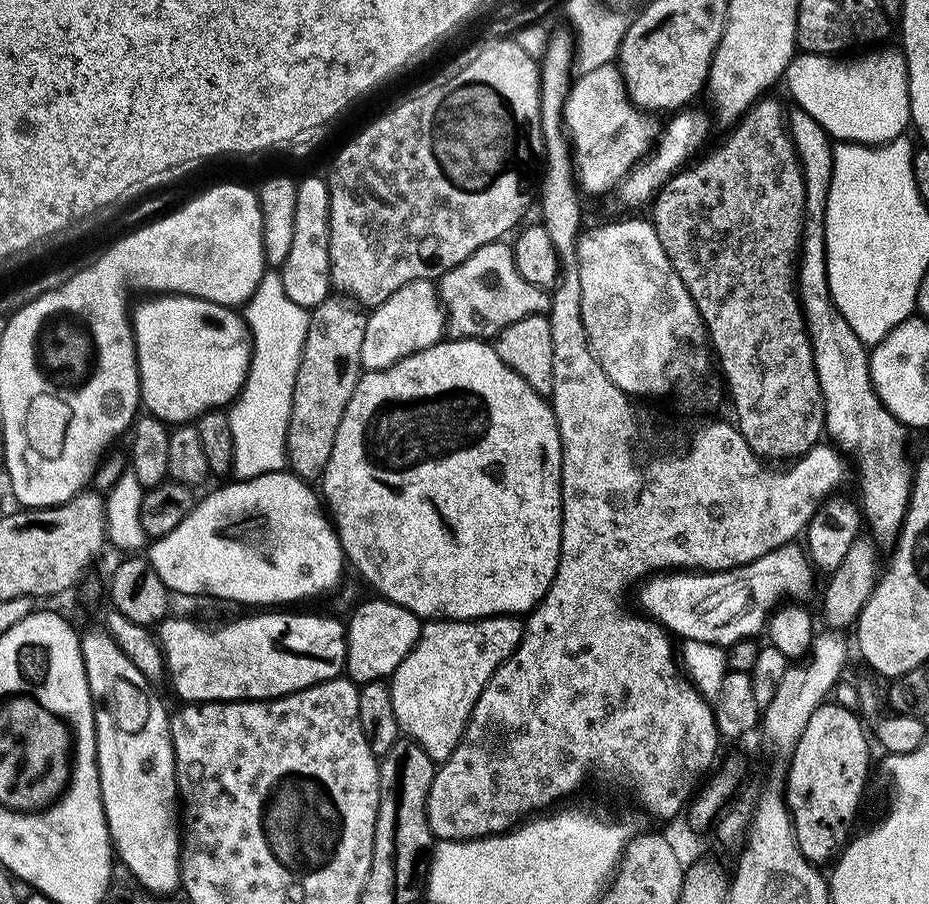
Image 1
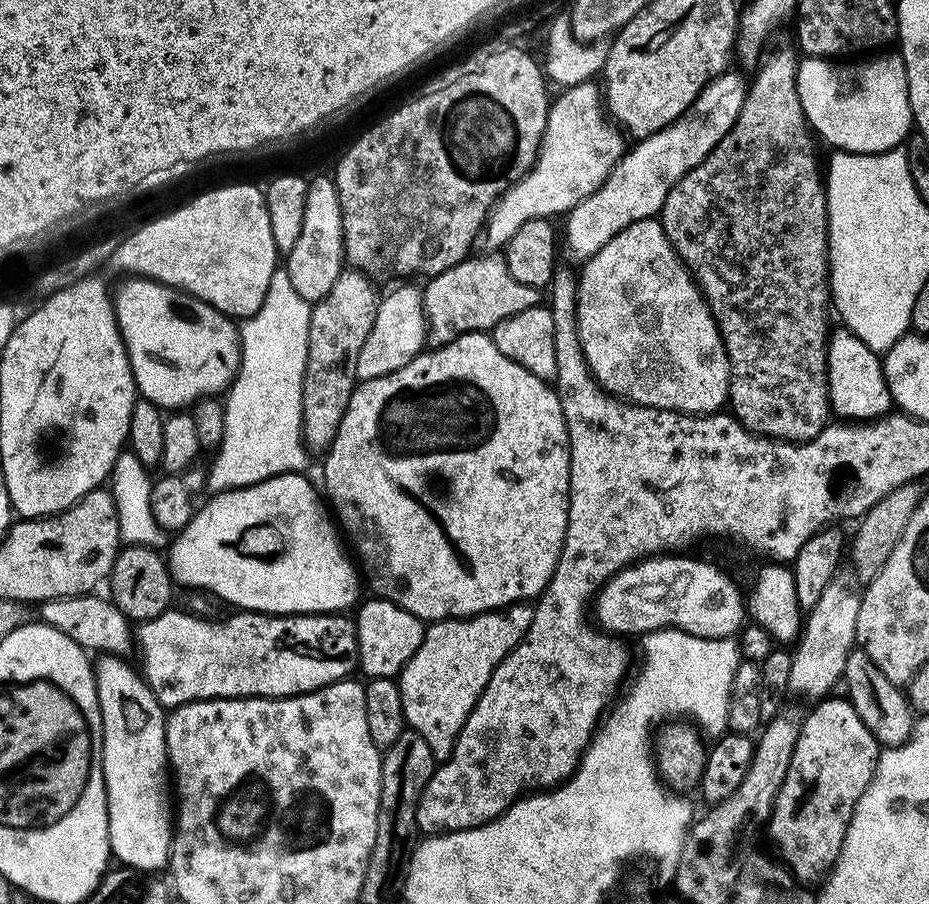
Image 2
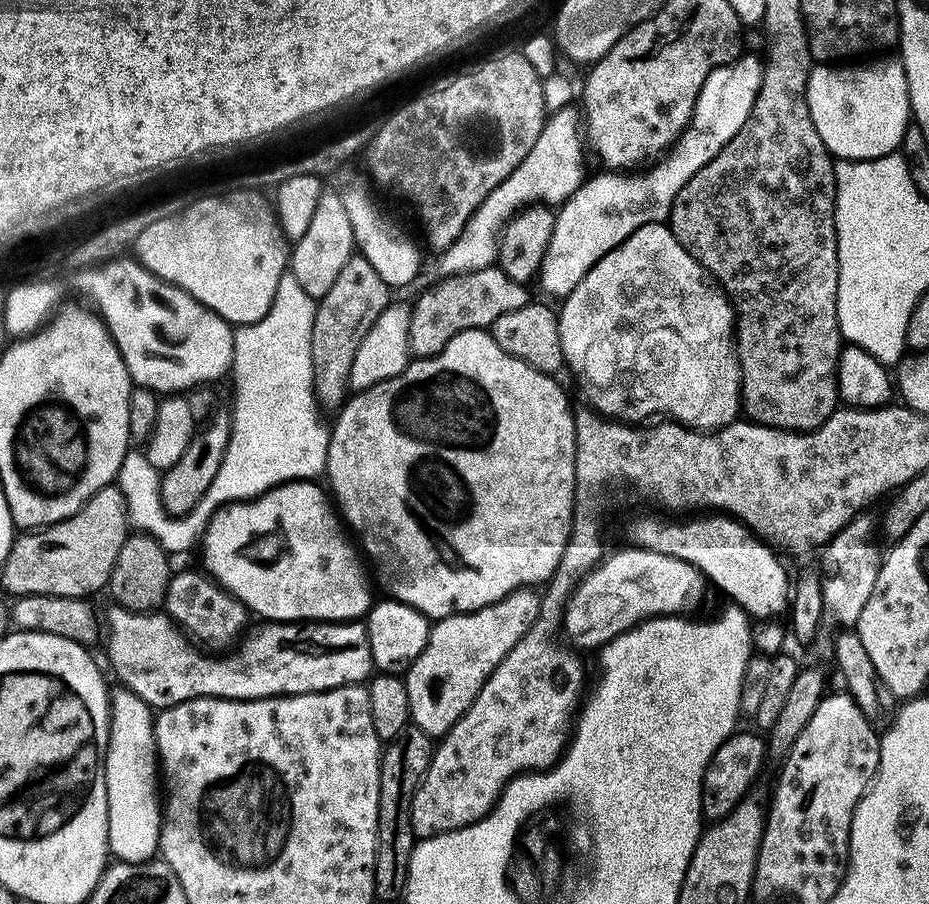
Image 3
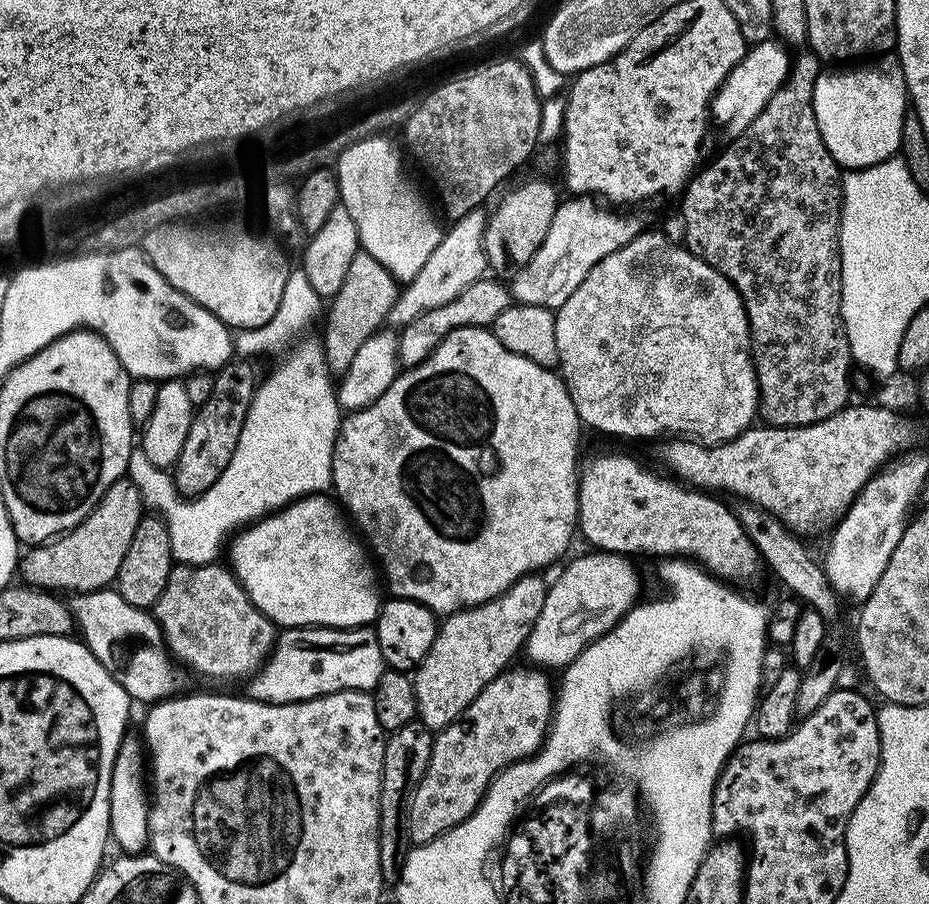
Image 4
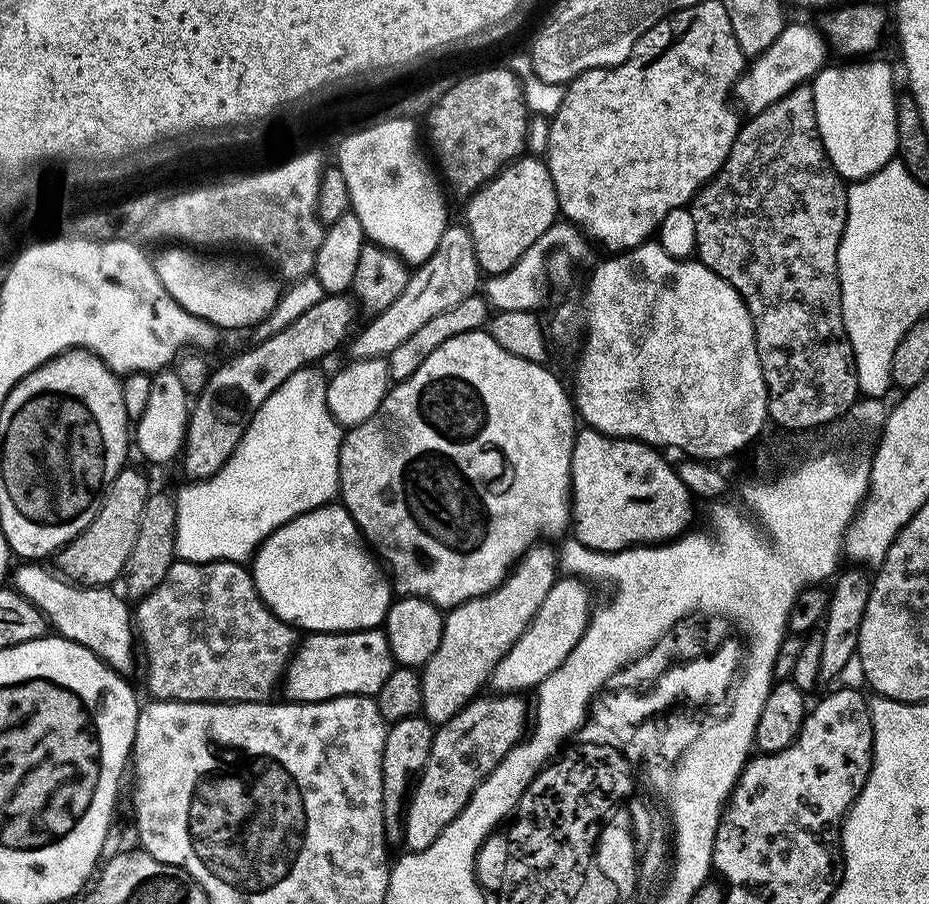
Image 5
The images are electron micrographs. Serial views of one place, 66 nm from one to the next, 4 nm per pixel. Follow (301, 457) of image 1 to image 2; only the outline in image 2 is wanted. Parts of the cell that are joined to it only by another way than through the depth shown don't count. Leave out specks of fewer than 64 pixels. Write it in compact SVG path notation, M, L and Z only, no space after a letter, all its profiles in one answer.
M345 267L338 274L338 282L330 286L330 294L312 304L302 386L302 430L305 445L313 453L323 453L334 442L342 414L346 414L346 406L356 389L358 353L366 343L366 334L370 334L370 329L374 327L374 318L382 299L381 293L376 293L372 280L369 273Z

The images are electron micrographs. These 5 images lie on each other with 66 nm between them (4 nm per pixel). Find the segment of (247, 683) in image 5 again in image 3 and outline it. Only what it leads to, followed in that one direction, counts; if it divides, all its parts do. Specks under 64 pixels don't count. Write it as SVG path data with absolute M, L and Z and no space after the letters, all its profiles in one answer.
M177 571L168 583L162 608L193 644L216 654L231 649L245 635L250 613L233 592L226 591L216 583L207 571L199 571Z

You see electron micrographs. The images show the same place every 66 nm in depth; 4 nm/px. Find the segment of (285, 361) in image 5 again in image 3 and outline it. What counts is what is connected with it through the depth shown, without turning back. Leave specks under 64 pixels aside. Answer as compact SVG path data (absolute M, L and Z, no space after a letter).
M217 410L197 427L194 438L190 438L190 446L182 453L182 458L167 468L160 477L160 493L162 506L172 516L185 516L194 511L198 502L206 494L210 482L218 475L218 466L222 466L222 458L226 454L226 446L232 433L232 414L228 410Z

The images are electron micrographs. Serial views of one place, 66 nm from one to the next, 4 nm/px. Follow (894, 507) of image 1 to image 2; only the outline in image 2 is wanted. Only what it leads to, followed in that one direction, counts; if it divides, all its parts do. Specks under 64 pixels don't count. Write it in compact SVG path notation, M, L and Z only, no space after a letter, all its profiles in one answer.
M843 326L833 327L828 337L828 406L831 415L844 422L876 420L894 408L881 357Z

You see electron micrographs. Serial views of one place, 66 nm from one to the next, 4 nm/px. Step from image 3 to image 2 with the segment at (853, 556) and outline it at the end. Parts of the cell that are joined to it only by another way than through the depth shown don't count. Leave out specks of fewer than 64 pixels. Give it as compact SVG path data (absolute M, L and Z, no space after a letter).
M833 582L828 584L815 606L809 609L795 645L797 648L792 652L788 690L793 697L809 696L812 702L819 701L829 695L834 681L844 675L846 658L856 641L860 597L858 592Z

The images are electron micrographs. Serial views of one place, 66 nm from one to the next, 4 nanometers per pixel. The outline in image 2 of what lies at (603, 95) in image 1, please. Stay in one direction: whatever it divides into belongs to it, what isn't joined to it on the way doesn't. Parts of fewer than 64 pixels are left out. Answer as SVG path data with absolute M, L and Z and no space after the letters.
M599 83L565 87L560 93L557 100L555 97L551 101L540 152L532 169L517 184L509 186L488 213L482 233L482 244L484 240L488 247L485 249L503 249L508 240L518 234L518 229L526 226L526 222L563 217L571 212L574 206L590 198L594 190L605 187L625 155L625 133L606 115Z

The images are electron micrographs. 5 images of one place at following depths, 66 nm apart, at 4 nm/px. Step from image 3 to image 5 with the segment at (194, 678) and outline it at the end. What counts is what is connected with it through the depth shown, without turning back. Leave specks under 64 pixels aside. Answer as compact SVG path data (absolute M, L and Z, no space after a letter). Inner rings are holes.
M24 562L21 564L24 565L17 572L11 573L11 587L21 592L30 602L34 602L34 606L38 606L38 610L42 610L44 615L48 617L49 625L64 639L72 640L75 644L89 648L99 660L104 661L115 672L128 674L132 668L132 663L138 660L138 636L134 631L134 612L130 604L128 608L127 602L129 603L129 601L119 591L117 591L118 593L112 592L116 590L111 587L85 586L75 583L61 576L59 571L53 570L51 567L49 567L50 569L43 568L40 565L43 563ZM362 628L358 632L314 632L297 643L288 671L284 673L282 692L284 688L289 701L301 704L333 700L339 696L375 697L393 667L390 642L380 628Z

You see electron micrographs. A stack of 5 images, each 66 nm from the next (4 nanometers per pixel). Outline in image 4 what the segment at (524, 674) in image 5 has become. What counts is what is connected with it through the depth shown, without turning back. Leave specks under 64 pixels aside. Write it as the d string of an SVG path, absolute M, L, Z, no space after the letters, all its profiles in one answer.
M599 550L589 553L570 561L561 570L560 577L548 584L542 614L538 614L538 622L534 622L526 645L526 656L528 652L532 659L529 661L541 669L567 668L582 654L584 647L606 635L641 599L640 572L629 557Z

